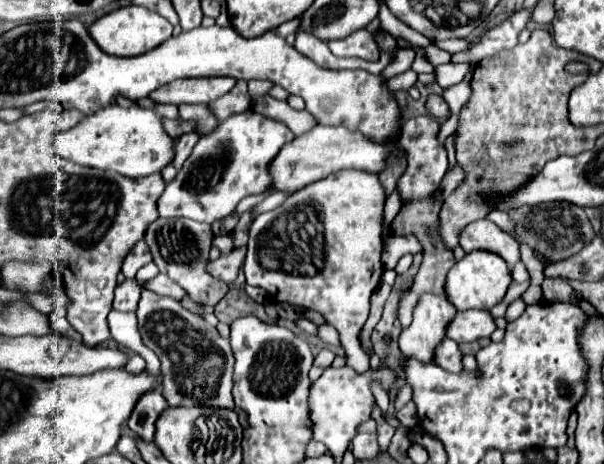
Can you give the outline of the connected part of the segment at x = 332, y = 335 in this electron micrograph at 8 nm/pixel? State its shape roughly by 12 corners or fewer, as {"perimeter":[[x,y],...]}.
{"perimeter":[[331,325],[319,327],[319,339],[341,347],[339,333]]}

